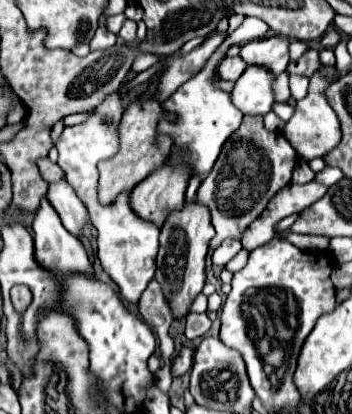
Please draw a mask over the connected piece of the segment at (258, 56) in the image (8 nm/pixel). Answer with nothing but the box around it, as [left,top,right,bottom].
[240,35,290,75]

